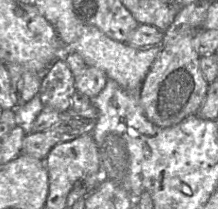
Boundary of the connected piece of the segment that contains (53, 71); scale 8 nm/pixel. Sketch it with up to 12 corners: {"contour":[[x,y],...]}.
{"contour":[[64,58],[43,75],[42,105],[64,113],[71,107],[75,77]]}

